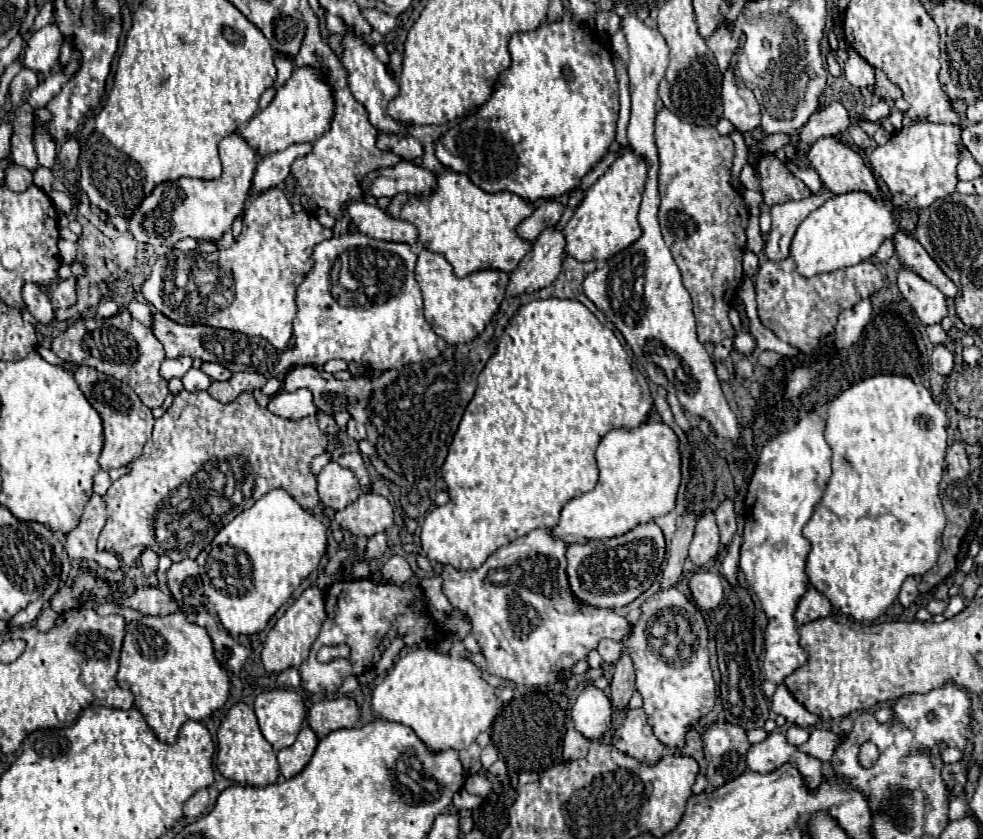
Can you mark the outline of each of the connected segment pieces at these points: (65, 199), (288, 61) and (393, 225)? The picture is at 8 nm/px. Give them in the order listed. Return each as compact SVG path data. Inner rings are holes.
M52 191L52 193L50 193L50 199L52 199L54 207L56 207L62 215L70 215L70 211L72 211L72 201L70 201L70 197L68 197L66 193Z
M278 53L278 55L274 57L274 65L276 65L276 69L278 69L276 87L282 87L282 85L288 81L288 77L292 75L292 71L294 71L294 61L292 61L292 57Z
M354 201L348 207L348 215L352 223L358 227L360 233L394 243L416 245L418 243L418 229L402 219L394 219L378 205L370 205L366 201Z

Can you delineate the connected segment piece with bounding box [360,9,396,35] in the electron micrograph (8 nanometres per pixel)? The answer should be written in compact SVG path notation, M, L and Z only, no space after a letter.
M360 9L360 13L372 25L372 29L376 29L382 35L386 35L394 27L394 23L396 23L394 17L386 15L386 13L378 11L378 9Z

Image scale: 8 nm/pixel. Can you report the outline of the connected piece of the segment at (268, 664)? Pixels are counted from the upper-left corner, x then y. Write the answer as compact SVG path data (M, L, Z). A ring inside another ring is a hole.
M308 587L304 593L286 609L286 613L276 621L276 625L270 629L266 643L262 647L262 663L266 671L278 673L286 667L298 667L310 653L312 643L316 641L320 627L326 619L326 607L324 607L324 595L318 587Z

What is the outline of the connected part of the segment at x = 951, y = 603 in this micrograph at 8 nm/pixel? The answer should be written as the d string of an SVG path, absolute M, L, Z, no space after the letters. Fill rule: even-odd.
M956 595L956 597L948 599L948 609L944 611L944 615L946 615L946 617L954 617L954 615L958 615L964 607L966 607L966 605L964 605L964 599L962 599L960 595Z

